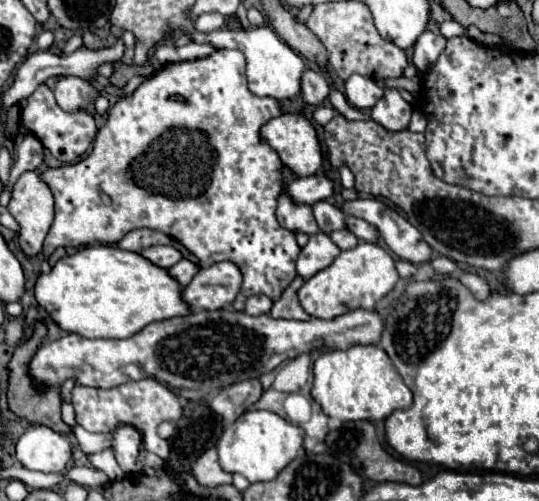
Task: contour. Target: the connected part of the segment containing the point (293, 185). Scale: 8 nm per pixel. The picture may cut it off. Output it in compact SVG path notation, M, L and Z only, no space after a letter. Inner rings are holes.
M311 175L303 179L297 177L289 181L285 193L291 197L295 205L313 205L333 195L333 183L323 175Z

